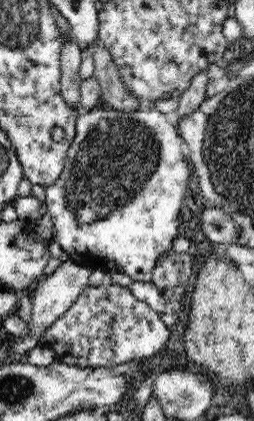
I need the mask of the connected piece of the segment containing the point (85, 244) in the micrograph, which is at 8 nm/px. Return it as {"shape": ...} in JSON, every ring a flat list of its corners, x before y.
{"shape":[[98,106,86,112,81,112,76,121,76,139,65,157,65,164,61,176,51,183,44,186,47,192,47,199,44,202,47,206,49,217,53,221,53,237,57,241,67,256,76,261,77,264,93,270,102,272,116,271,121,274,129,275,133,282,141,281,144,283,152,282,154,270,157,267,157,259,161,255,168,254,173,250,173,241,179,237,179,215,185,193,188,189,188,181,191,177,192,168,184,155,184,141,178,134,178,128,173,126,168,115,157,111,154,107,150,110,134,112,117,111,105,106]]}

